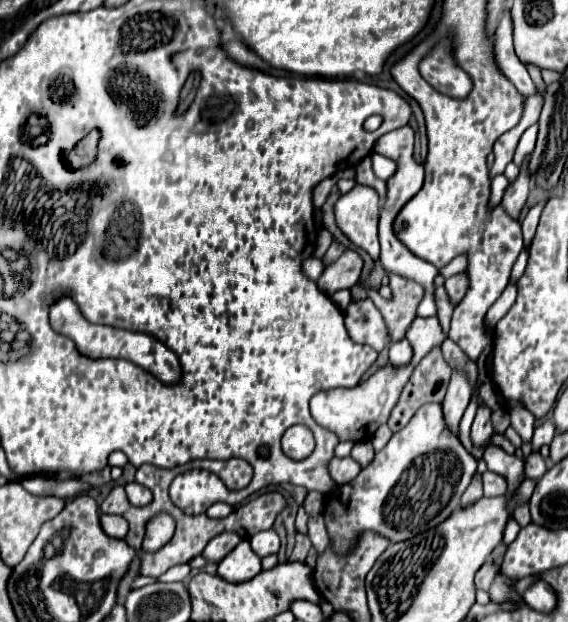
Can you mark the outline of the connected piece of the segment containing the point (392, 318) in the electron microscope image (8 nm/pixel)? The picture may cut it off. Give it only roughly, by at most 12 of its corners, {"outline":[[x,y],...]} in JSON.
{"outline":[[391,276],[391,300],[377,306],[391,340],[405,338],[397,324],[411,322],[419,284]]}

